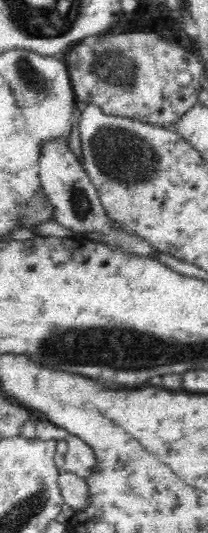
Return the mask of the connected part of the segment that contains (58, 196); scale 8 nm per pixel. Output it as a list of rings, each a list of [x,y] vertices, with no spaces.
[[[54,140],[44,145],[38,165],[41,187],[53,207],[52,220],[79,233],[96,233],[100,242],[120,249],[129,256],[160,257],[160,250],[152,242],[138,236],[136,232],[128,231],[119,222],[112,220],[107,209],[102,205],[98,190],[91,182],[80,158],[68,147],[68,141]]]

